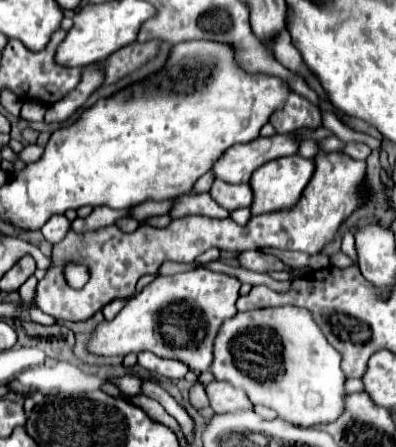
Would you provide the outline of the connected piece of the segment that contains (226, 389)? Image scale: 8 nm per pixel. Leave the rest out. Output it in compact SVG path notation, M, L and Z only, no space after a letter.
M210 382L206 386L206 396L210 398L210 408L216 414L234 412L234 410L250 410L252 404L246 394L230 382Z

